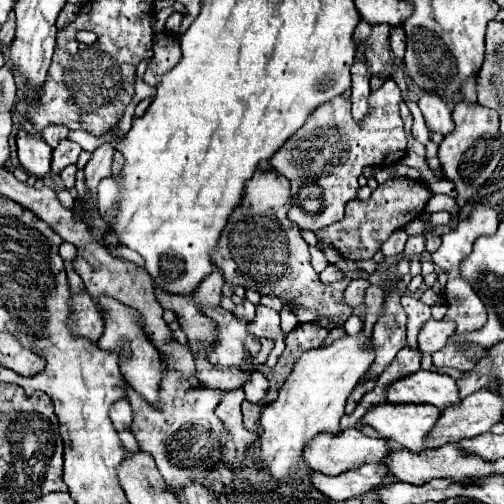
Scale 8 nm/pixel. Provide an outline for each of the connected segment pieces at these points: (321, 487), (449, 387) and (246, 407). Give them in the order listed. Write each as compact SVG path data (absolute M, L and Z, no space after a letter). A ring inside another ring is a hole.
M368 463L360 465L356 469L344 471L336 477L324 475L324 473L312 473L312 485L332 501L346 501L358 495L364 495L366 491L372 491L388 479L388 469L382 463Z
M422 369L388 385L386 393L392 403L430 403L438 409L460 403L458 387L452 377Z
M244 401L242 403L242 415L244 415L244 425L248 427L248 429L256 429L256 423L258 423L258 419L260 419L260 413L262 413L262 405L252 405L252 403L248 403L248 401Z

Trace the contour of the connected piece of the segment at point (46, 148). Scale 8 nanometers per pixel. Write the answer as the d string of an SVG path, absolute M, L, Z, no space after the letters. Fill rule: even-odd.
M20 129L16 135L18 143L18 159L20 165L36 177L44 177L50 173L50 161L52 161L52 147L42 139L40 131L28 133L26 129Z

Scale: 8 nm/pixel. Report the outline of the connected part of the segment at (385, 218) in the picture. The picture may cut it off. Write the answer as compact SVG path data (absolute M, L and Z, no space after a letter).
M406 177L388 179L386 183L378 185L376 191L372 191L368 201L350 201L346 205L346 215L342 221L324 227L324 231L318 231L316 235L318 249L324 251L324 247L332 247L344 259L352 259L352 261L372 259L374 253L380 251L380 245L392 235L392 231L404 227L406 223L422 215L430 197L432 191L422 181L414 181Z

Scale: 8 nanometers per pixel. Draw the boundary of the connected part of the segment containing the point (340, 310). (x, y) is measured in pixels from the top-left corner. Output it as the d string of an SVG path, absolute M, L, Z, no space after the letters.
M256 171L254 177L244 183L244 199L238 203L236 211L232 211L220 235L220 243L216 245L216 251L212 251L212 261L222 269L226 283L314 309L322 315L318 323L332 329L352 315L352 307L342 303L342 293L350 279L344 277L330 285L324 285L318 279L318 273L310 265L308 243L300 237L296 223L288 219L290 207L290 183L276 171Z

